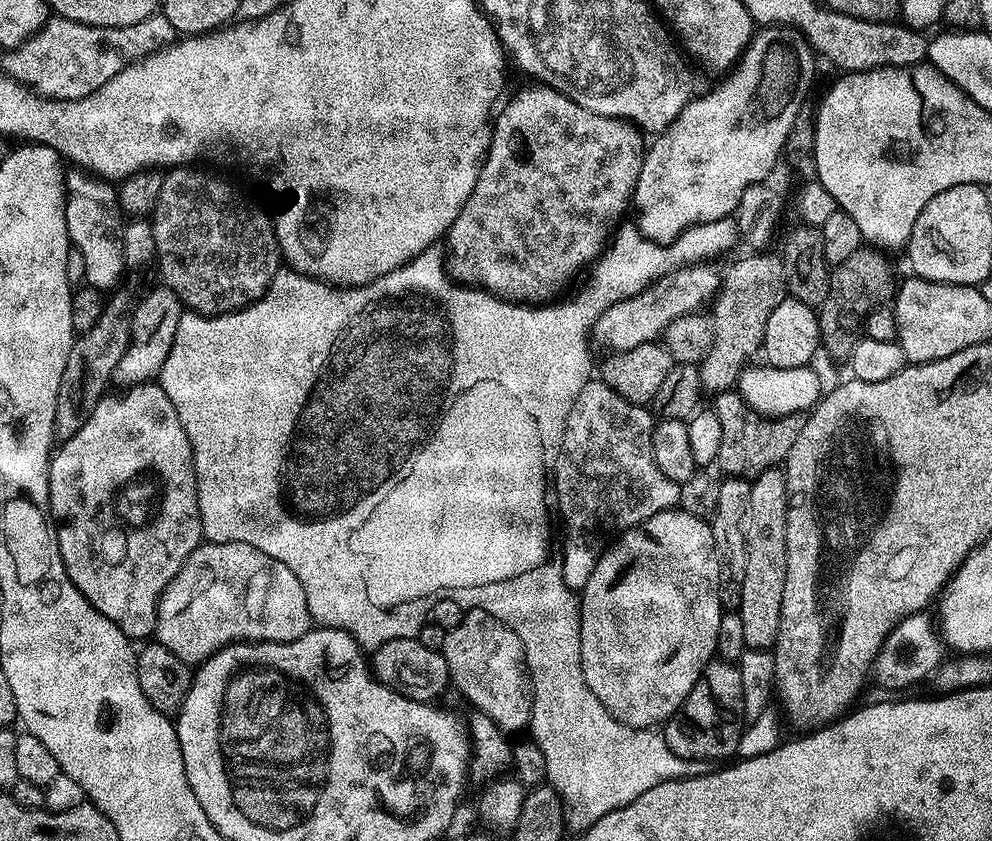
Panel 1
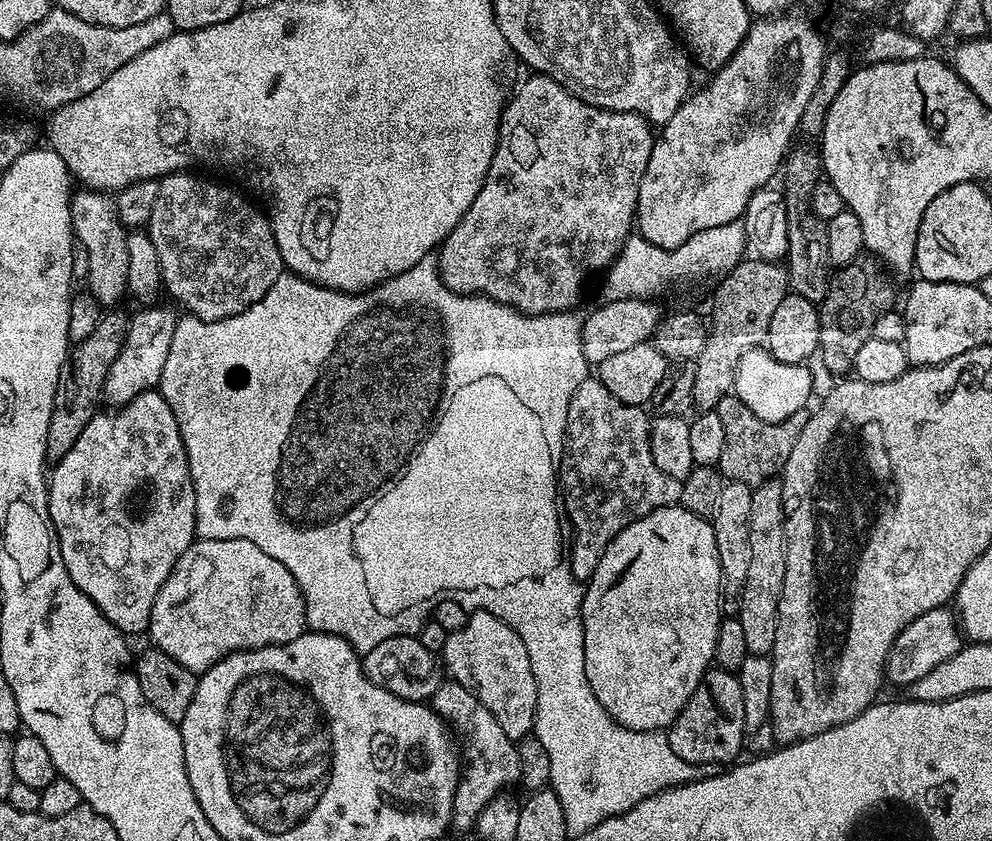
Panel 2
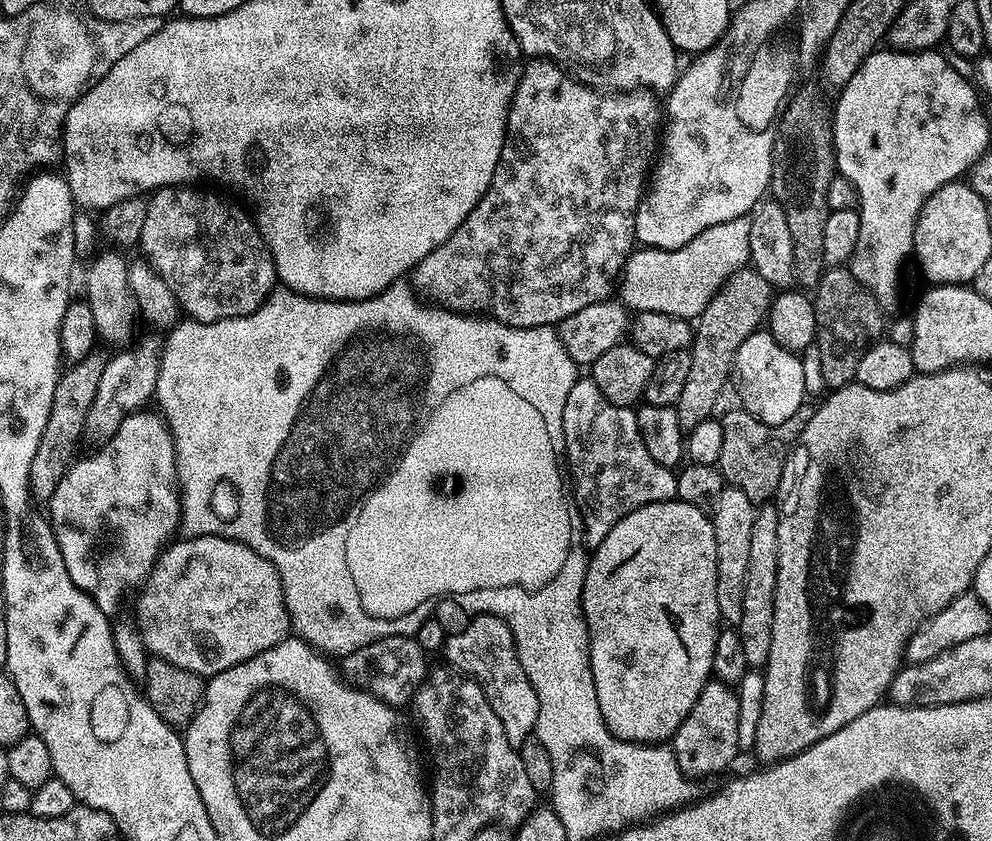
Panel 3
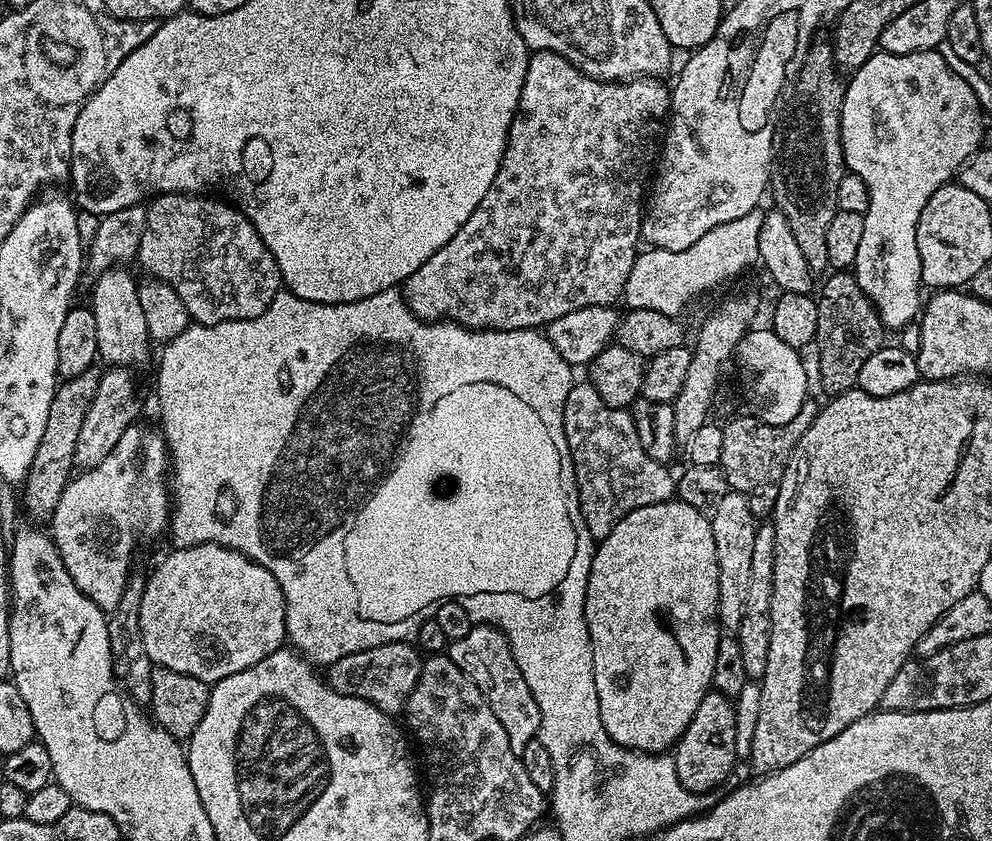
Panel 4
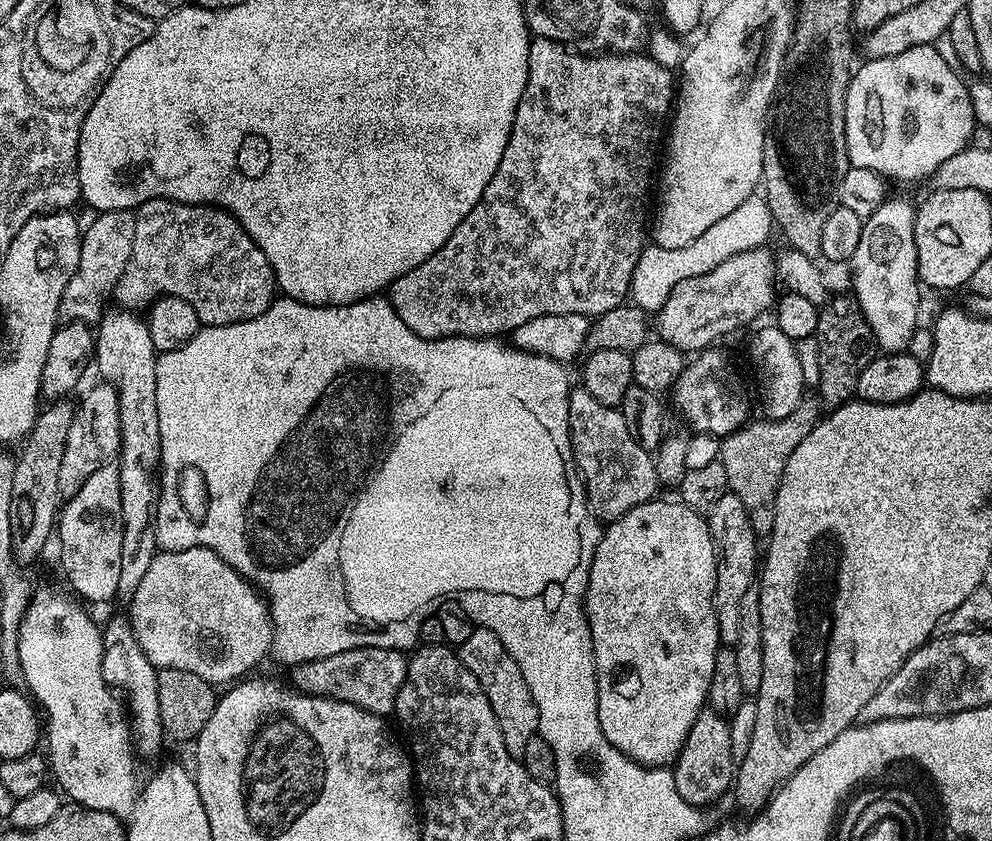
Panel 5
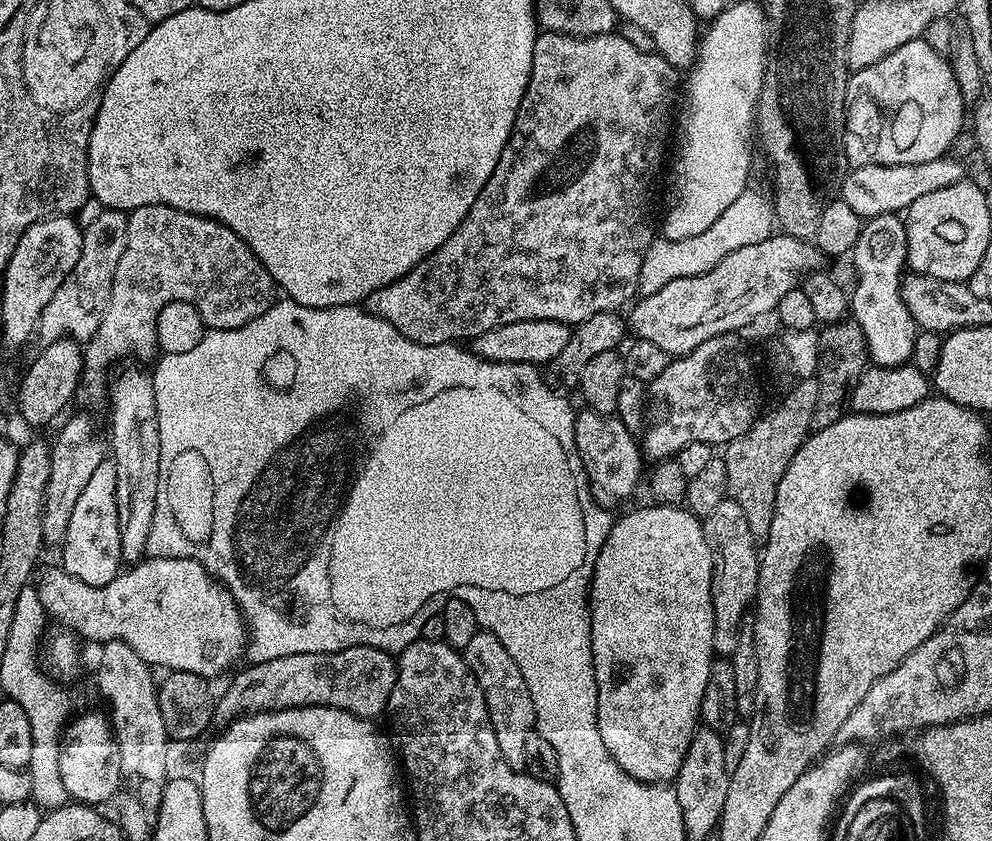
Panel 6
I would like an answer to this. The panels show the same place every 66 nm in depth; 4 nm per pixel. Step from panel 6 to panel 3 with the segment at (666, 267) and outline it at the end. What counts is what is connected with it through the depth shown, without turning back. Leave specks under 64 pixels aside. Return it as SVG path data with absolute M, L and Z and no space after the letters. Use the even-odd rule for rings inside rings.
M739 216L725 224L710 226L710 230L702 230L702 234L673 252L645 247L633 251L624 264L622 300L633 313L657 312L692 322L703 314L720 287L749 260L750 219Z

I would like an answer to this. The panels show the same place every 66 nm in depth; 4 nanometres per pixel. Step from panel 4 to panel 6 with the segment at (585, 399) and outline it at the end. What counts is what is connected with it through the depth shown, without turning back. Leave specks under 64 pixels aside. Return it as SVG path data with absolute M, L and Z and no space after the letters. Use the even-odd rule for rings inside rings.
M585 407L576 412L574 436L576 449L584 472L588 476L588 486L592 496L605 508L615 509L615 504L628 500L636 487L641 487L645 461L642 459L642 448L637 437L621 422L620 417L606 412L596 412Z

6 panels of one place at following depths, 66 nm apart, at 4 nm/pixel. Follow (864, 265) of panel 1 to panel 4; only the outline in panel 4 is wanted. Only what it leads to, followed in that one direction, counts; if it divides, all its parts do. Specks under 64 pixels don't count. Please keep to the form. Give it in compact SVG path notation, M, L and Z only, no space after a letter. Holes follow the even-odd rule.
M836 270L815 297L818 306L818 330L814 343L818 346L818 363L822 365L822 389L828 394L848 392L856 387L862 362L885 347L886 329L876 307L858 286L855 275L848 270Z

